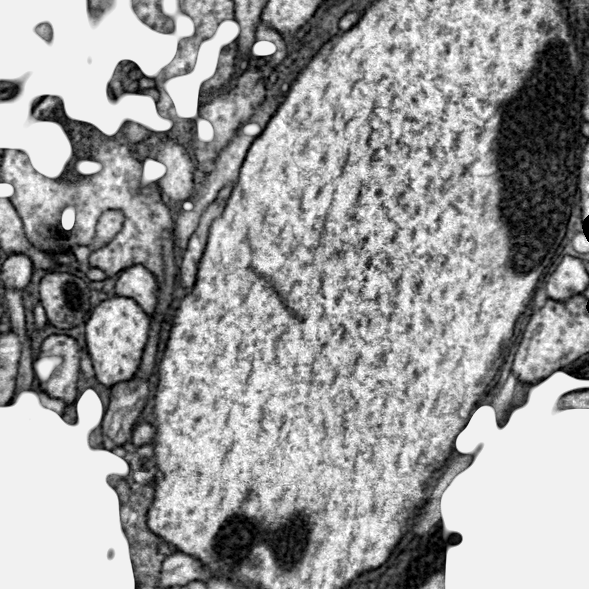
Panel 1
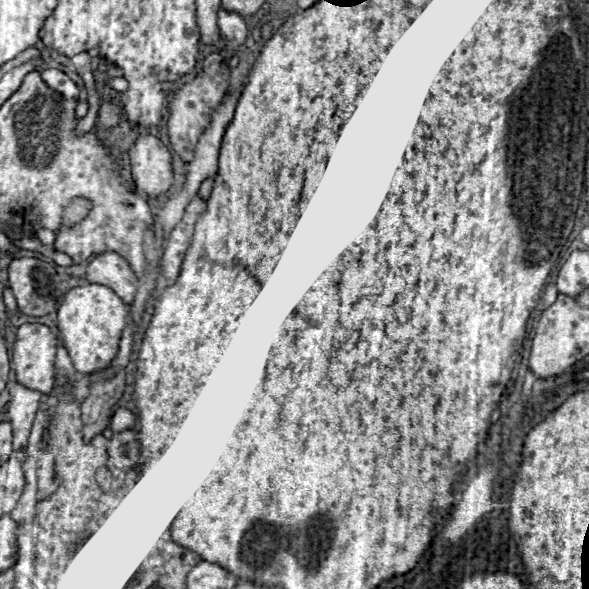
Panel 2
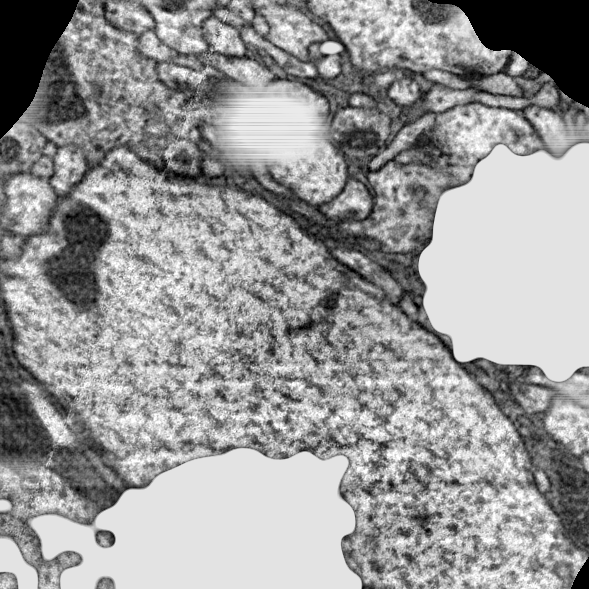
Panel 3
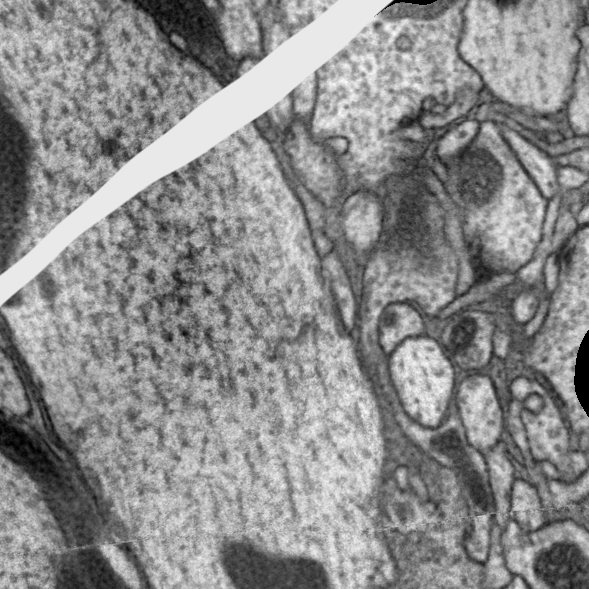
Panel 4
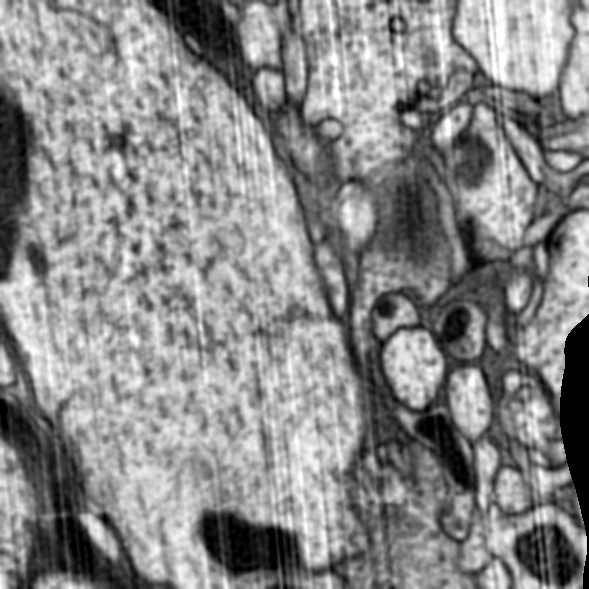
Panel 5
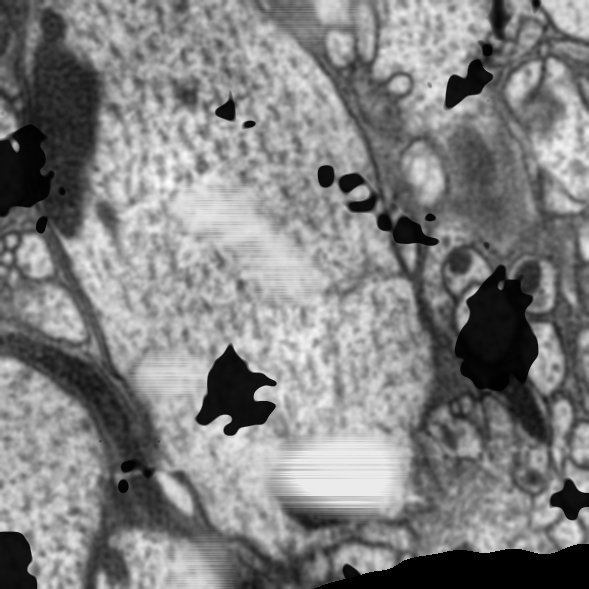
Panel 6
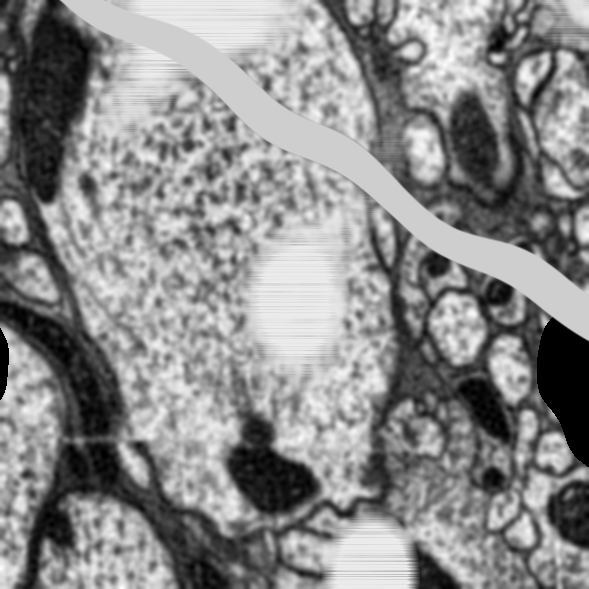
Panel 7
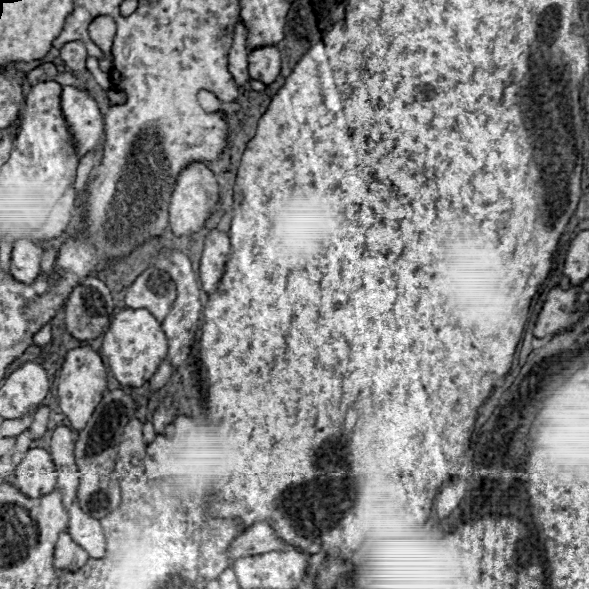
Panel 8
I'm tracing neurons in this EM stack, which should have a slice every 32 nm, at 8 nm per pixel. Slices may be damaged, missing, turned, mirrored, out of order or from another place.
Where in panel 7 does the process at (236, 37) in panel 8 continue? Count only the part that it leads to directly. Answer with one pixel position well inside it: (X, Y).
(385, 0)

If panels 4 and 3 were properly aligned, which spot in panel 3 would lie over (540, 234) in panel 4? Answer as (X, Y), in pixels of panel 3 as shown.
(484, 104)

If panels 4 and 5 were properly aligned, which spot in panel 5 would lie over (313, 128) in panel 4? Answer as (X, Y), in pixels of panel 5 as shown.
(306, 108)

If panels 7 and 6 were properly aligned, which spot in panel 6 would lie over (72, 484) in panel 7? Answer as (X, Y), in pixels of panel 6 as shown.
(118, 516)

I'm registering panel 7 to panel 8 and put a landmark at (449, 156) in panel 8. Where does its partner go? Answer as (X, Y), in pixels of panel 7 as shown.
(150, 128)

